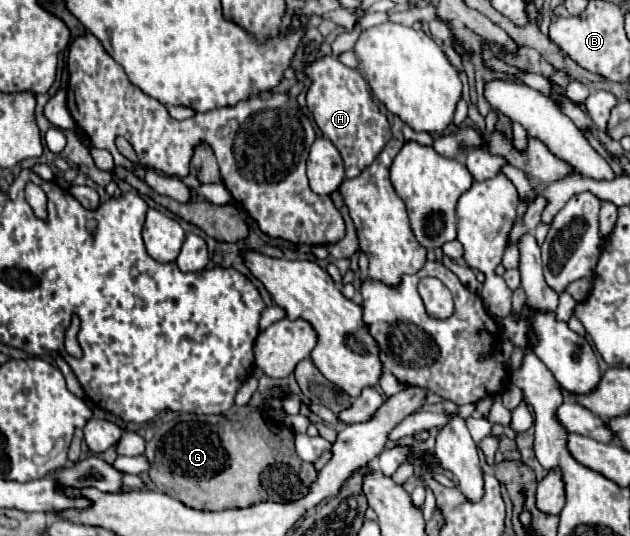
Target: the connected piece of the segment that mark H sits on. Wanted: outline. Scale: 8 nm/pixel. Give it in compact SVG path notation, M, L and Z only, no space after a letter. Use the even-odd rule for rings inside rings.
M322 57L316 63L308 65L306 73L312 79L306 101L316 119L316 125L324 137L328 137L340 151L346 167L346 177L358 177L392 139L388 119L372 101L368 83L358 69L350 69L334 57Z

